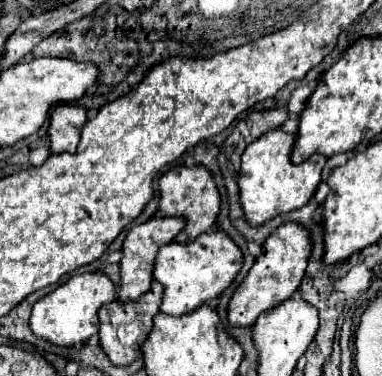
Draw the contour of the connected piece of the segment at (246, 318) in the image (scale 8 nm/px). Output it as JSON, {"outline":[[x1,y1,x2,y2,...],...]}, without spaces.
{"outline":[[298,223,280,225,266,239,260,257,248,271,246,279,234,291,234,295,228,303,228,323,236,325,236,327,252,327,254,321,258,319,258,315,262,315,264,311,270,311,276,305,280,305,282,301,290,299,304,277,310,251,312,251,312,243,310,243,310,237,304,227,300,227]]}

